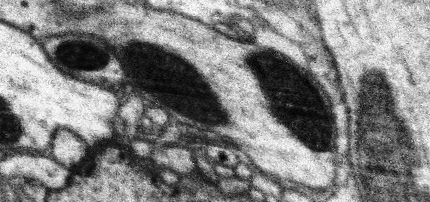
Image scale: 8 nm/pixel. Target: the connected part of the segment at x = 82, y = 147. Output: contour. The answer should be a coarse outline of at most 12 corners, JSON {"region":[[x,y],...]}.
{"region":[[68,129],[56,131],[52,157],[64,167],[89,153],[84,139]]}

